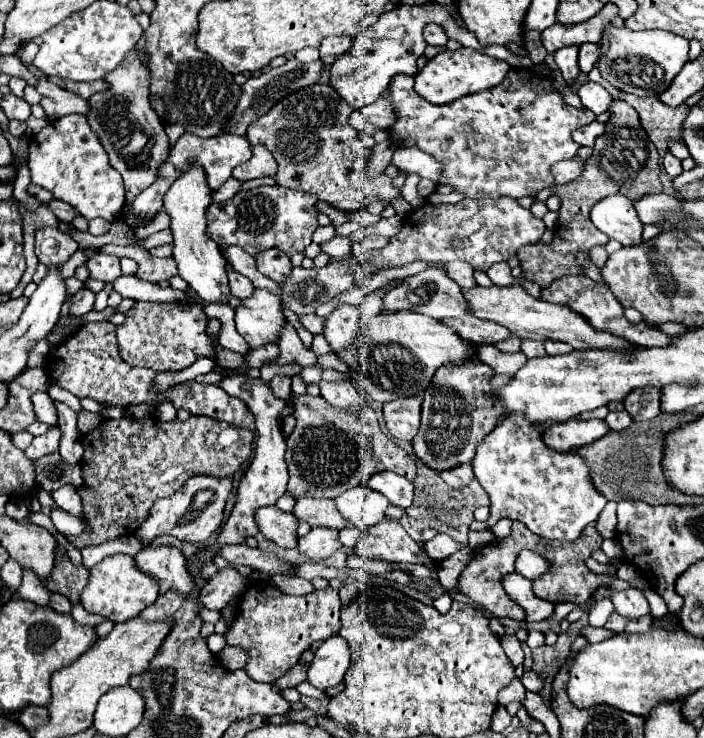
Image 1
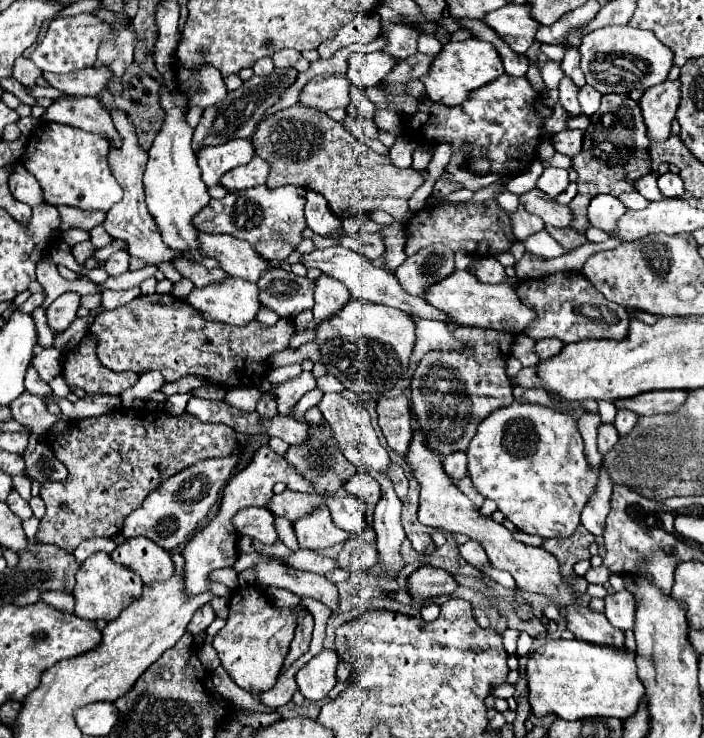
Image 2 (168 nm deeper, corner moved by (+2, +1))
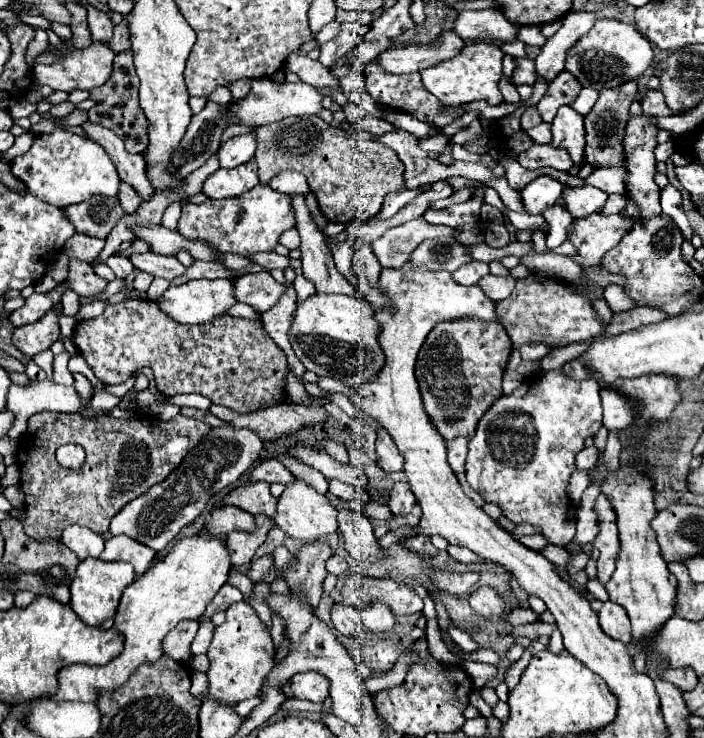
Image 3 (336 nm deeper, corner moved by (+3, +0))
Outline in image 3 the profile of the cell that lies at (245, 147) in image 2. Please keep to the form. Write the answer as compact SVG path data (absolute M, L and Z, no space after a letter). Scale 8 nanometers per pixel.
M254 133L232 137L218 149L220 167L234 169L234 167L238 167L242 163L248 163L254 157L254 151L256 151L256 137L254 137Z

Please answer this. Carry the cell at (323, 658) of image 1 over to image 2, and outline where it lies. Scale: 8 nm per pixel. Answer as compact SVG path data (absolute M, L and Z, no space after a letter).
M333 650L319 652L305 668L297 672L297 686L299 692L307 700L323 700L327 698L329 690L335 686L335 668L339 664L339 656Z

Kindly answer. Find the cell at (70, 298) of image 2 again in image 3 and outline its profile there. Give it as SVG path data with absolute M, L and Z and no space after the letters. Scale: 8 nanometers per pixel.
M52 307L36 323L28 323L24 327L18 327L12 337L14 345L28 357L34 357L36 353L48 349L60 337L58 317L60 317L60 311Z

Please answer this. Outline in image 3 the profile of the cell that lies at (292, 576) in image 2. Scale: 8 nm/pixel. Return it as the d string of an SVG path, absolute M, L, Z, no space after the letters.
M334 603L332 605L332 611L330 611L330 617L332 617L332 623L334 627L346 635L346 637L354 637L356 641L362 641L364 635L366 635L366 627L360 619L360 613L350 607L350 605L338 605Z

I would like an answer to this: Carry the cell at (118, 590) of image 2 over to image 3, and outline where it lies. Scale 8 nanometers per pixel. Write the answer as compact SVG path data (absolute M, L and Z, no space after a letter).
M88 557L84 561L80 561L76 575L72 579L70 585L70 607L74 609L74 613L88 625L98 627L102 621L110 619L116 613L116 607L120 603L122 591L124 587L128 587L134 581L134 567L130 563L124 561L102 561L96 557Z

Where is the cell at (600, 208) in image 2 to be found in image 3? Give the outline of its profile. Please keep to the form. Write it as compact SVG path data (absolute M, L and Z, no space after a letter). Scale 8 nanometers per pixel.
M590 185L572 187L572 189L564 191L566 207L576 219L584 219L592 213L602 211L606 199L608 199L608 195L604 191L600 191L596 187L590 187Z

